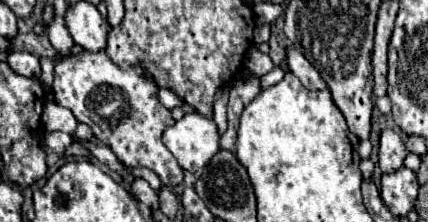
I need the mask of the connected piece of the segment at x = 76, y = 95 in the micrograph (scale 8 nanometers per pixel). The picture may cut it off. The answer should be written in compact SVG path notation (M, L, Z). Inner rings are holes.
M82 51L54 63L52 89L56 103L70 109L80 123L90 125L96 139L110 145L110 149L114 145L112 129L116 129L116 157L124 165L148 167L168 187L182 183L184 173L174 155L162 143L162 131L170 127L174 119L170 117L170 109L160 105L158 87L150 77L144 75L144 69L140 65L122 71L110 61L106 51Z

